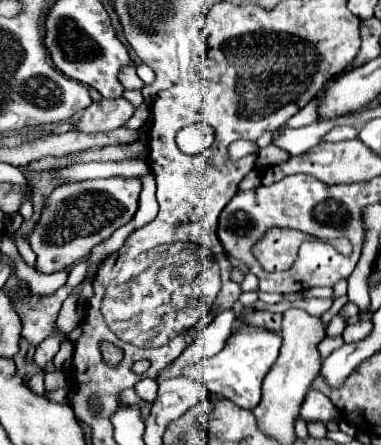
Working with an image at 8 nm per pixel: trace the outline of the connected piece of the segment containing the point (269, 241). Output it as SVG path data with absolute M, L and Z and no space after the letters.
M271 229L261 243L253 247L255 257L259 259L261 267L267 271L283 271L291 267L291 261L297 259L297 251L309 235L291 229Z

